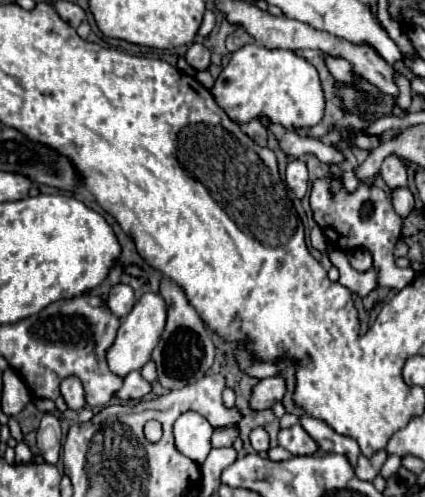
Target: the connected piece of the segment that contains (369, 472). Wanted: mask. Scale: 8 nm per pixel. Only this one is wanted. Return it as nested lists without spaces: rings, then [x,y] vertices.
[[[379,450],[377,454],[373,454],[371,458],[365,458],[365,456],[359,456],[359,462],[357,462],[357,468],[355,468],[355,474],[357,478],[361,480],[375,480],[375,476],[381,472],[381,466],[383,462],[387,460],[387,454],[385,450]]]

